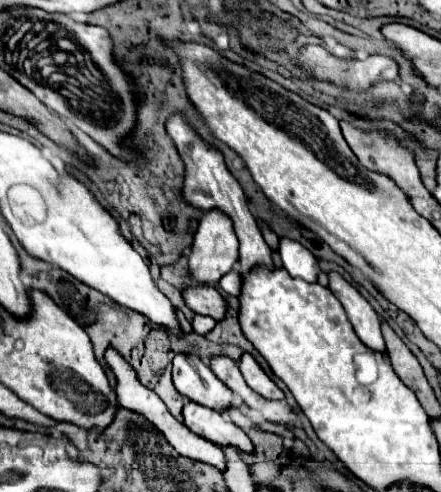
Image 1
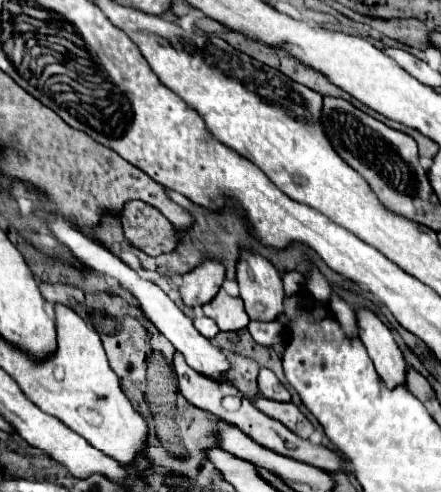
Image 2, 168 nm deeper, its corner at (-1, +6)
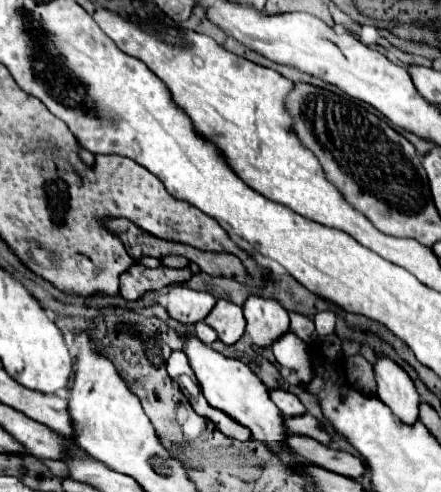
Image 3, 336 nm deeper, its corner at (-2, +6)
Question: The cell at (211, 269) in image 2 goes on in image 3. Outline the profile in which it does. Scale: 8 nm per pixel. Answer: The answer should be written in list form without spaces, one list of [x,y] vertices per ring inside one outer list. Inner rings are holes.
[[[173,286],[169,290],[169,302],[167,302],[167,314],[169,318],[189,326],[199,320],[205,320],[205,316],[215,306],[215,298],[205,292],[197,292],[183,286]]]

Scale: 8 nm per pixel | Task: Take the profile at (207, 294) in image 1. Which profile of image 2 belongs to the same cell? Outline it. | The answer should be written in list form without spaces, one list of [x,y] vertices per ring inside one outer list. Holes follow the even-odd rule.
[[[220,290],[210,302],[202,306],[204,314],[212,318],[220,330],[224,332],[236,332],[248,326],[250,318],[242,306],[242,298],[232,298],[224,290]]]

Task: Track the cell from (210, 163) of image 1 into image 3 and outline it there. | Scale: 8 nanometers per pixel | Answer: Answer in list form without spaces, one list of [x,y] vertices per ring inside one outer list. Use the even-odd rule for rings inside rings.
[[[251,296],[245,302],[243,312],[247,320],[245,332],[259,348],[269,348],[271,342],[275,342],[275,338],[289,330],[289,314],[277,300]]]

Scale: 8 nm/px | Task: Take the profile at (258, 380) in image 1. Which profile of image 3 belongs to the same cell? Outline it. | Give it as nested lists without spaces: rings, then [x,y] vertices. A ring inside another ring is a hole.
[[[271,390],[271,400],[277,404],[277,408],[287,416],[287,418],[293,418],[293,416],[301,416],[305,414],[305,406],[299,402],[299,398],[291,392],[285,392],[285,390]]]

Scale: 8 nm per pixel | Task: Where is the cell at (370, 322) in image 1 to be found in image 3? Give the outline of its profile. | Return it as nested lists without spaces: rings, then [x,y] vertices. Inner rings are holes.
[[[379,356],[375,362],[375,380],[377,398],[387,404],[403,424],[415,424],[419,420],[421,398],[407,372],[389,358]]]

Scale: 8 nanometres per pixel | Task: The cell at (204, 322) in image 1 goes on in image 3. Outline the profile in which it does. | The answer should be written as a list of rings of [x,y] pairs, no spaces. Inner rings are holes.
[[[197,322],[197,324],[195,324],[195,336],[197,336],[201,342],[207,342],[207,346],[217,340],[215,330],[211,330],[211,326],[207,326],[205,322]]]

